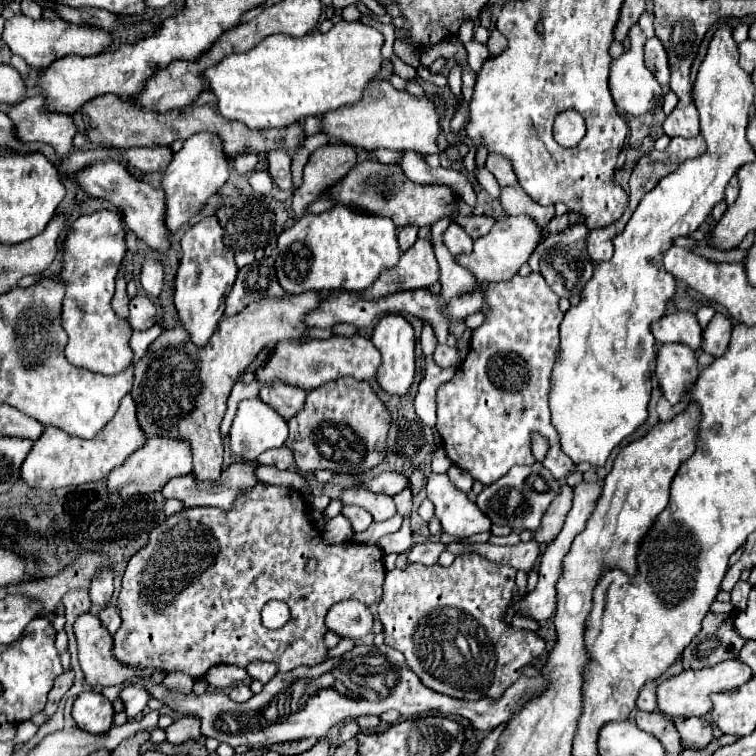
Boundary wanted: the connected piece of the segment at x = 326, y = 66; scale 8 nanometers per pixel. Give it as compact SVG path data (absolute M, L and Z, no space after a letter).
M339 21L327 33L307 33L303 37L271 35L245 53L225 57L215 67L201 73L209 91L217 97L217 109L225 119L239 121L249 129L283 129L311 115L325 115L339 107L361 101L365 87L381 75L383 69L383 35L361 21Z

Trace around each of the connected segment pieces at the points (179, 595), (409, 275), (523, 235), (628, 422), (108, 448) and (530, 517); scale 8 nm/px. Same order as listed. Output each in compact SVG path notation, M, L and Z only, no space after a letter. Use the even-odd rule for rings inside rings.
M259 483L255 485L255 489L251 493L247 493L247 497L243 497L243 501L235 503L235 509L231 511L221 511L221 509L211 509L211 507L193 507L193 509L183 509L171 517L167 517L153 533L149 543L131 557L123 581L121 581L121 591L119 591L119 613L121 613L121 627L117 629L117 633L113 635L113 657L131 667L131 669L153 669L153 671L161 671L165 675L169 673L177 673L183 671L193 679L203 679L207 675L207 671L215 665L237 665L237 667L247 667L253 661L271 661L277 663L279 671L291 671L295 667L313 667L313 665L321 665L327 661L327 647L323 643L325 633L329 631L325 625L325 615L331 609L333 603L337 601L345 601L345 599L357 599L363 605L371 607L377 605L381 601L383 595L383 577L385 577L385 567L383 567L383 551L377 545L361 545L355 541L343 541L337 545L329 545L323 539L323 531L307 517L307 505L305 505L305 497L301 493L295 493L295 489L285 489L279 485L265 485ZM309 557L317 559L317 571L315 573L305 573L305 563ZM271 599L279 599L285 601L291 609L291 619L289 623L285 623L285 627L281 629L265 629L261 623L261 609L267 601Z
M417 239L417 243L401 253L395 265L395 293L409 289L431 287L439 279L439 265L435 259L433 245L427 239Z
M505 217L493 225L489 235L473 241L473 251L469 255L457 255L455 261L469 269L479 285L487 285L491 281L509 281L523 263L527 263L529 255L537 247L541 239L541 229L531 221L531 217Z
M721 25L709 43L707 55L699 67L693 83L693 103L699 113L699 135L707 139L707 151L695 159L687 159L677 171L663 177L655 189L651 189L631 215L625 229L613 237L615 253L609 261L601 261L593 269L591 281L587 281L581 301L569 307L561 323L561 349L559 361L555 361L549 389L551 423L559 433L561 451L575 463L591 463L603 467L609 453L631 435L645 419L651 399L651 363L655 361L657 343L651 333L651 323L665 315L667 303L675 295L675 277L663 267L663 253L673 245L677 237L687 237L699 229L711 209L723 201L723 191L735 171L755 159L755 151L745 137L749 109L753 105L755 87L751 77L737 63L737 43L733 41L733 29Z
M127 395L123 397L117 415L89 441L71 437L55 427L45 427L21 465L21 481L25 481L33 493L49 493L61 487L101 481L113 469L121 467L123 461L143 443L145 437L139 433L139 423L135 421L135 403L131 401L131 395Z
M535 463L529 467L515 467L505 477L495 481L493 485L487 485L477 495L477 507L487 517L491 517L491 523L509 525L515 533L521 533L525 529L537 531L545 511L559 495L559 489L561 489L559 481L551 473L547 473L547 469L541 463Z

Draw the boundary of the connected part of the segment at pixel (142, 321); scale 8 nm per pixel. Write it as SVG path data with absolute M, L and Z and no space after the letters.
M137 295L129 303L129 323L135 331L151 329L157 323L157 307L149 297Z

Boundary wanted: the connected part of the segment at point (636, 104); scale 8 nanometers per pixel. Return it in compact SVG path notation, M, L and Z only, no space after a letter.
M633 25L633 29L629 31L629 49L619 57L613 59L611 63L611 75L609 75L609 89L613 95L613 101L617 105L617 109L625 115L645 115L651 109L655 109L655 105L661 101L663 97L663 89L659 85L659 81L653 77L653 73L645 67L643 63L643 47L645 47L645 35L641 33L639 25Z

